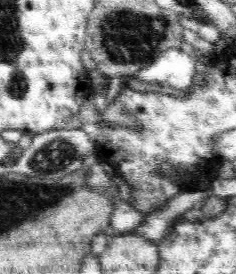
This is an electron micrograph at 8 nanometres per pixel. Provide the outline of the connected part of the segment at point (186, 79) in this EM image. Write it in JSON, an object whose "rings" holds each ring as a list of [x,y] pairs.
{"rings":[[[187,47],[169,48],[151,63],[142,67],[136,76],[149,83],[159,83],[177,90],[189,91],[193,87],[196,57]]]}

